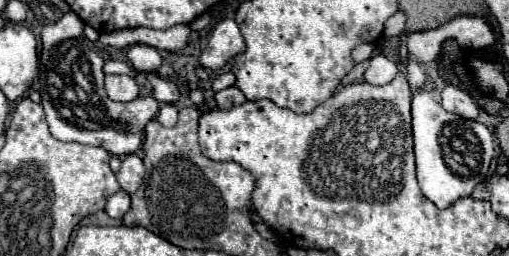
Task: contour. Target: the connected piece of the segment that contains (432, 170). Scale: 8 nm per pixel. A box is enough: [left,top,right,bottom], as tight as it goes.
[411,89,493,209]

